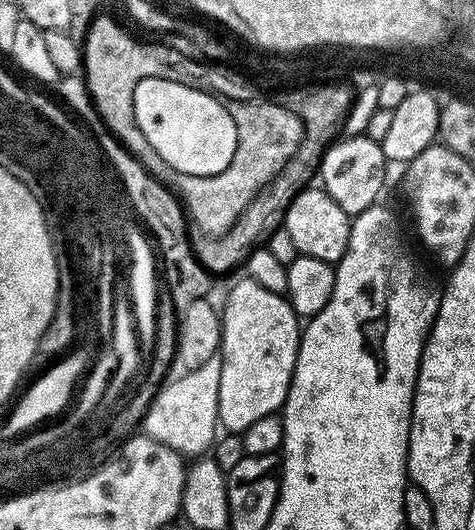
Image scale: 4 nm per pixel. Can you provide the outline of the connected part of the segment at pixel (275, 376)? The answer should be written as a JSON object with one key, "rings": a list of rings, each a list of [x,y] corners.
{"rings":[[[242,278],[237,285],[229,292],[229,297],[225,300],[225,308],[220,309],[221,314],[221,373],[219,374],[219,406],[217,407],[217,419],[220,427],[229,434],[240,434],[247,430],[247,426],[251,426],[251,422],[256,422],[258,418],[264,416],[272,416],[278,411],[285,403],[285,395],[289,389],[289,383],[293,377],[293,371],[295,370],[295,358],[297,357],[297,348],[301,345],[301,333],[302,329],[297,328],[299,323],[299,317],[294,312],[292,306],[289,305],[288,299],[285,296],[275,294],[271,290],[267,290],[263,286],[259,286],[259,282],[250,280],[248,278]]]}

